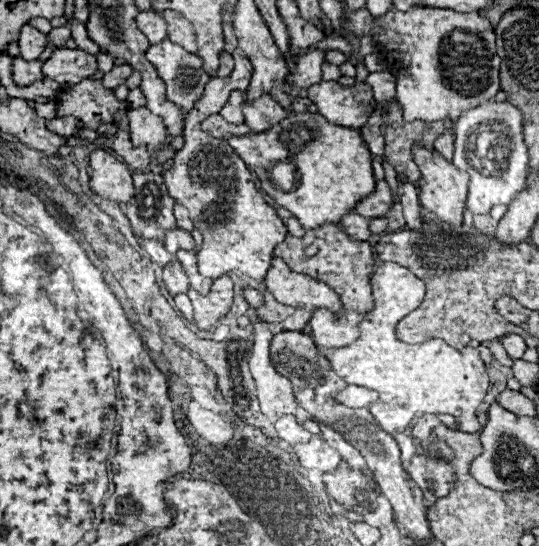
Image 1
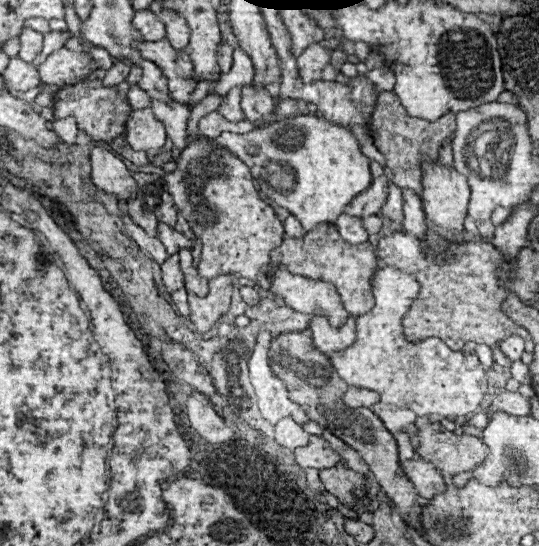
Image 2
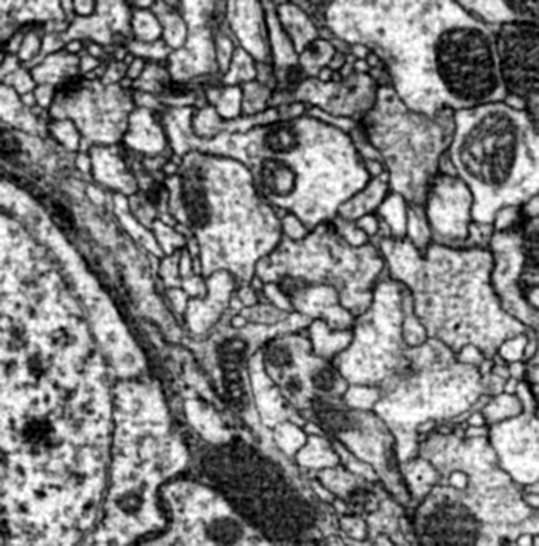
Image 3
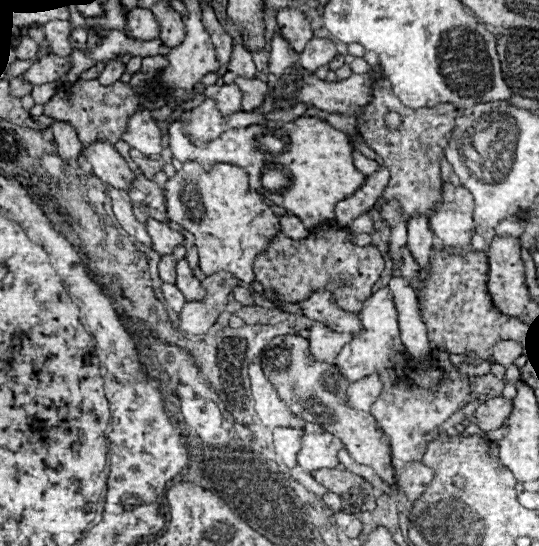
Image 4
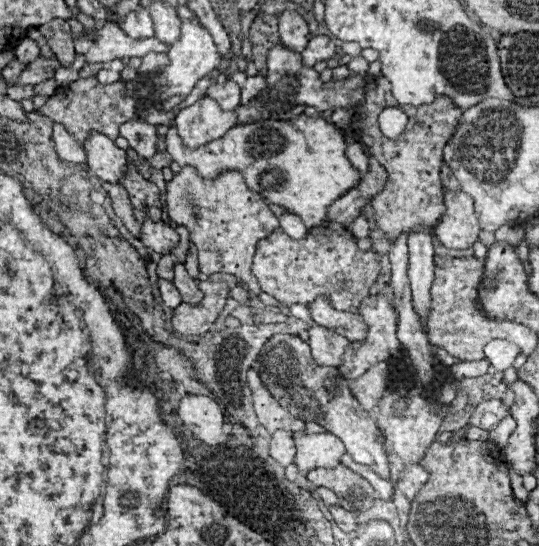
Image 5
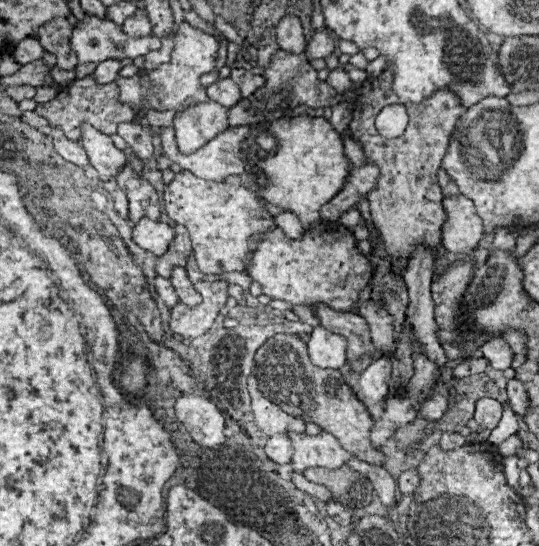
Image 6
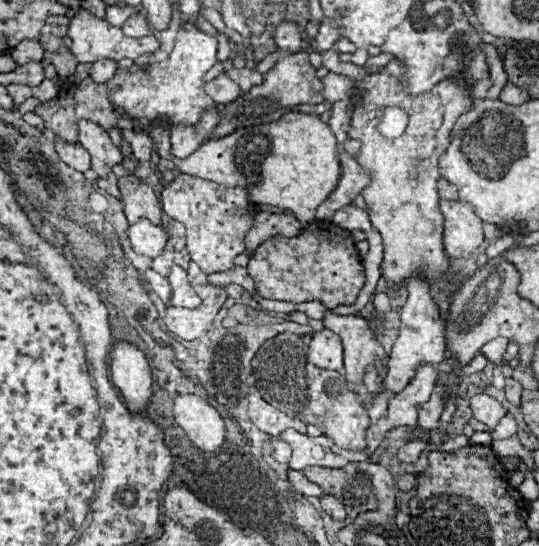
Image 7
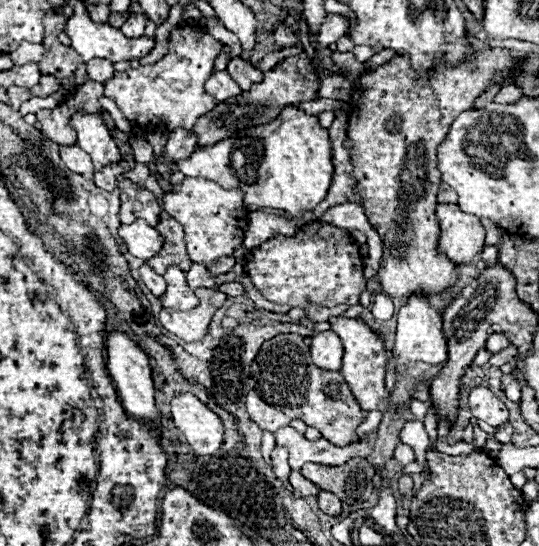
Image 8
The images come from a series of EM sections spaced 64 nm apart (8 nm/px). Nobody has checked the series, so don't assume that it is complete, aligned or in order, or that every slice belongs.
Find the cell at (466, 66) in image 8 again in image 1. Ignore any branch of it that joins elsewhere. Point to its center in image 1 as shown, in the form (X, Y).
(400, 137)

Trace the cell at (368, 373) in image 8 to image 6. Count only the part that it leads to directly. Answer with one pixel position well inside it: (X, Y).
(352, 326)

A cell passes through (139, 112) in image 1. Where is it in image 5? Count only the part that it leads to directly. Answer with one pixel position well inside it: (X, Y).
(143, 137)

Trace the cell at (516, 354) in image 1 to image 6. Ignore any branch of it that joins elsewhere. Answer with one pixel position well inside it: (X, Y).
(498, 352)

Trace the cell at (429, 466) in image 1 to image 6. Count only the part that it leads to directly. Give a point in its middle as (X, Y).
(409, 482)

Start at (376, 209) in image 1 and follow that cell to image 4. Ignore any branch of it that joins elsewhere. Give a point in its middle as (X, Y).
(346, 211)

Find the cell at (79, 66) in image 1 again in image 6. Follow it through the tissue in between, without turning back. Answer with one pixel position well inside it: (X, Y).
(35, 74)

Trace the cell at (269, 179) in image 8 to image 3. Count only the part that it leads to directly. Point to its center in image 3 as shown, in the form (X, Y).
(328, 171)

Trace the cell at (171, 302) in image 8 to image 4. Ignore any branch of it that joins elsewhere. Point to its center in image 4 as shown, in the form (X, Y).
(189, 285)

